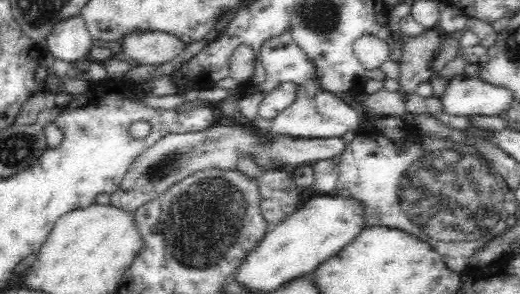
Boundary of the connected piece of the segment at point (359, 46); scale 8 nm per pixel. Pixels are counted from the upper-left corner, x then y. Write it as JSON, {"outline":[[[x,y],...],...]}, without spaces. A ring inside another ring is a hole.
{"outline":[[[394,33],[391,37],[391,42],[386,43],[382,40],[376,39],[374,36],[365,35],[358,38],[353,45],[353,51],[357,60],[367,69],[373,70],[386,63],[394,50],[394,46],[401,46],[404,50],[404,44],[400,37],[396,37]]]}

